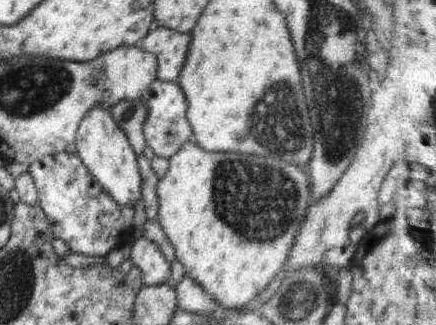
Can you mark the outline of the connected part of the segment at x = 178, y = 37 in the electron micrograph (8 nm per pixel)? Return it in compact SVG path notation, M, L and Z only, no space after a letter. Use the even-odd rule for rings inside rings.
M160 26L148 32L136 46L157 57L158 80L176 82L182 71L190 40L188 32L182 33Z

